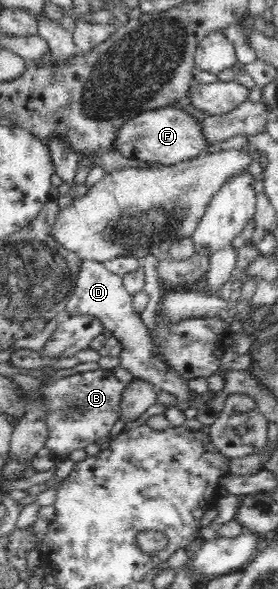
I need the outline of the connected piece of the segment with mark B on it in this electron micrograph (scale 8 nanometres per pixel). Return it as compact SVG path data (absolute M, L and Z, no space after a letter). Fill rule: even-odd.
M97 369L71 374L58 380L41 382L41 395L47 407L49 438L45 447L52 451L51 457L59 459L71 452L85 449L97 439L109 437L109 432L119 420L119 404L124 384L111 370Z

